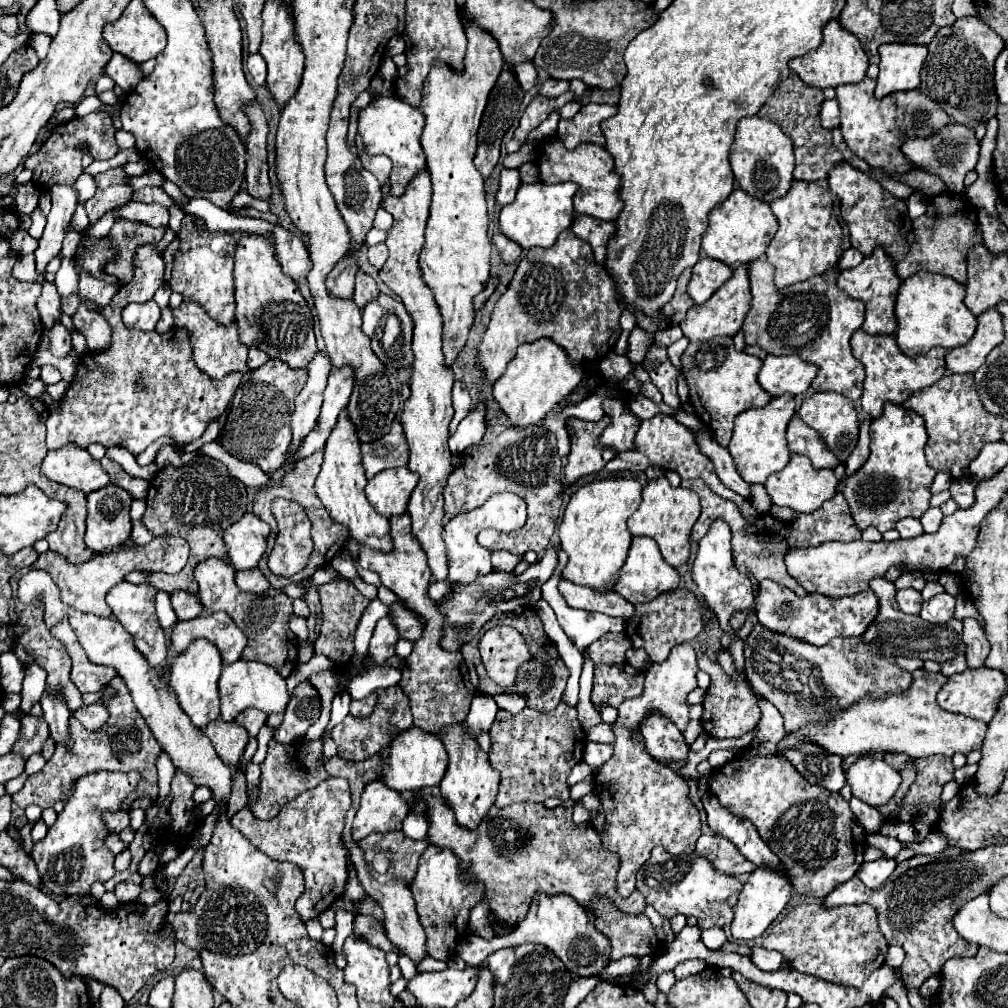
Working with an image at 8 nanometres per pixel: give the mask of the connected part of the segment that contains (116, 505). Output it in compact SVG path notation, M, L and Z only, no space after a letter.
M108 484L106 488L100 488L92 494L86 496L88 502L88 518L86 518L86 534L84 534L84 542L92 552L112 552L116 550L120 544L124 544L130 538L130 504L132 504L132 496L114 484Z

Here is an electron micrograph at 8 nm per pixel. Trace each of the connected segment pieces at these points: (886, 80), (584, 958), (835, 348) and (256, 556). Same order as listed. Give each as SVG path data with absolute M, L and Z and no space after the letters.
M884 44L880 52L880 74L876 98L892 92L914 90L920 86L920 70L926 60L926 46L916 44Z
M540 892L532 898L528 916L516 926L516 930L512 930L510 934L496 934L490 940L480 938L480 936L466 936L460 942L460 948L456 948L456 954L468 966L478 966L478 964L484 964L492 952L496 952L504 946L514 946L514 944L524 944L524 942L544 944L576 976L594 976L594 974L602 972L606 968L606 964L610 962L610 958L608 958L610 940L602 932L596 930L594 922L588 918L586 910L580 908L580 904L576 904L576 900L572 900L572 896L568 896L568 894L548 896L548 894L540 894Z
M765 258L750 262L750 286L752 286L752 310L744 320L746 344L758 344L768 354L798 354L806 362L818 366L818 376L812 382L816 392L838 392L850 400L862 396L864 366L852 356L850 336L864 322L864 302L840 292L836 288L836 276L840 268L832 268L820 276L812 276L806 282L792 284L788 288L774 286L774 267Z
M244 514L224 532L224 544L228 548L228 558L232 554L232 564L236 570L256 568L264 550L266 538L270 534L268 524L256 514Z

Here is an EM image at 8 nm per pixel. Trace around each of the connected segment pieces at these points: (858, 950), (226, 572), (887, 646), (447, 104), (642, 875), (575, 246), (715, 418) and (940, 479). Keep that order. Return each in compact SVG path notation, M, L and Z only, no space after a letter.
M798 904L784 916L784 920L772 926L762 946L778 950L798 972L854 988L860 988L870 972L884 964L884 956L888 952L887 941L878 928L878 914L870 904L840 908Z
M208 558L200 562L194 568L194 576L200 586L198 596L204 608L212 612L218 612L218 610L226 612L236 622L236 626L248 636L248 646L244 648L242 658L270 664L272 668L276 668L276 672L288 678L298 664L296 660L298 640L296 640L296 634L288 628L288 616L294 614L292 598L288 598L282 590L276 590L276 588L268 588L268 592L262 592L262 594L240 592L240 588L236 588L236 582L234 582L236 570L226 560L220 560L220 558Z
M874 576L870 588L876 592L880 600L880 612L876 620L868 626L864 632L864 640L878 644L880 652L884 656L908 656L908 658L922 658L922 660L934 660L934 662L946 662L954 658L956 654L964 654L964 642L962 642L962 622L948 620L944 624L930 624L918 616L908 616L900 612L896 604L896 586L894 582L886 580L886 576Z
M472 20L465 21L464 25L465 33L468 34L464 70L458 72L448 64L434 64L424 80L420 102L420 110L426 114L422 148L434 188L426 244L420 254L420 268L444 318L446 364L454 364L460 350L464 348L474 322L472 298L484 290L484 284L490 276L490 218L486 208L484 178L474 166L474 154L478 146L480 120L488 104L488 92L504 68L496 40L492 40L488 32L480 32Z
M656 846L648 864L644 864L638 872L636 888L646 896L646 902L652 904L664 918L672 918L676 914L696 916L700 928L712 926L728 926L734 916L736 896L740 894L742 880L734 876L724 876L724 872L716 872L712 864L694 852L688 856L672 856L664 848Z
M564 230L552 248L532 248L528 250L526 258L520 260L508 290L496 302L488 330L478 346L478 368L482 370L486 380L494 382L506 370L508 362L516 356L516 348L520 344L534 342L542 336L548 336L556 344L560 344L572 360L580 360L580 362L602 360L608 352L612 352L620 336L620 322L618 322L620 314L622 308L616 298L614 280L610 278L604 266L598 266L594 262L590 244L574 236L572 230Z
M712 338L700 344L688 344L682 354L682 374L690 388L690 402L694 406L696 416L712 428L714 440L720 446L730 442L734 430L734 418L750 408L766 406L772 396L760 388L758 372L762 368L762 360L758 356L750 356L734 348L732 338Z
M943 472L937 473L933 480L932 486L930 487L930 492L932 493L932 495L934 495L948 490L951 485L950 481L950 475Z

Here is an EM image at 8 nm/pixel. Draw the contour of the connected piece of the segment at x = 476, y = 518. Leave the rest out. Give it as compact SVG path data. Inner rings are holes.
M500 492L492 494L480 508L474 508L472 512L462 512L460 516L450 518L444 524L444 544L446 544L446 558L448 558L448 582L450 584L472 584L478 574L488 574L492 570L490 564L490 552L478 544L476 536L484 528L496 528L502 532L508 530L518 530L520 526L526 524L526 504L520 500L520 496L510 494L510 492Z

